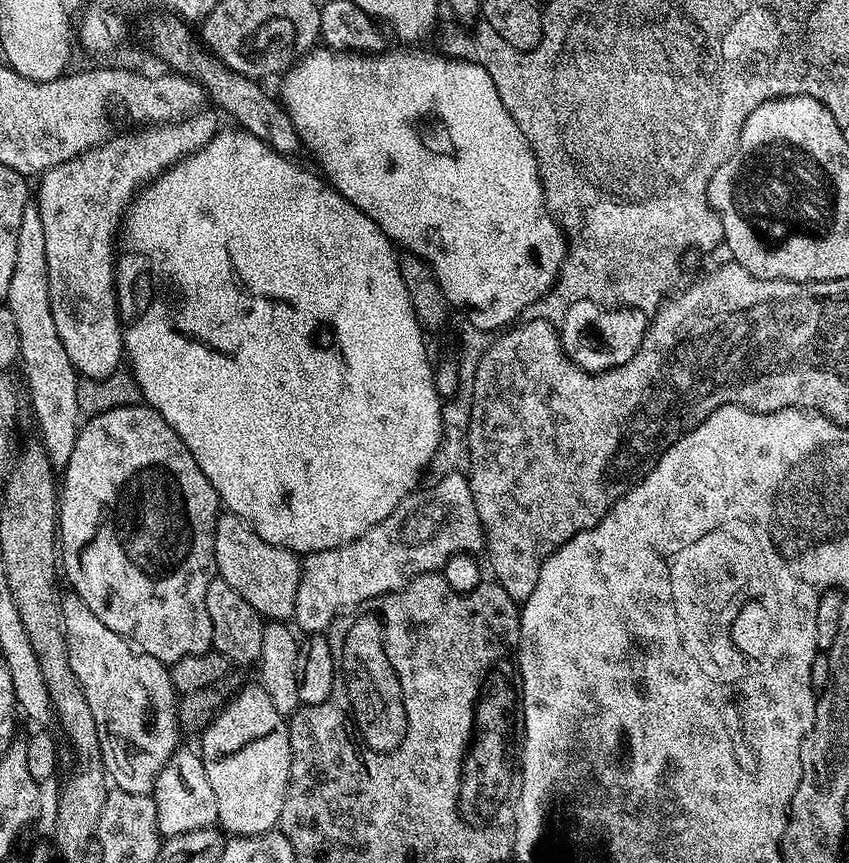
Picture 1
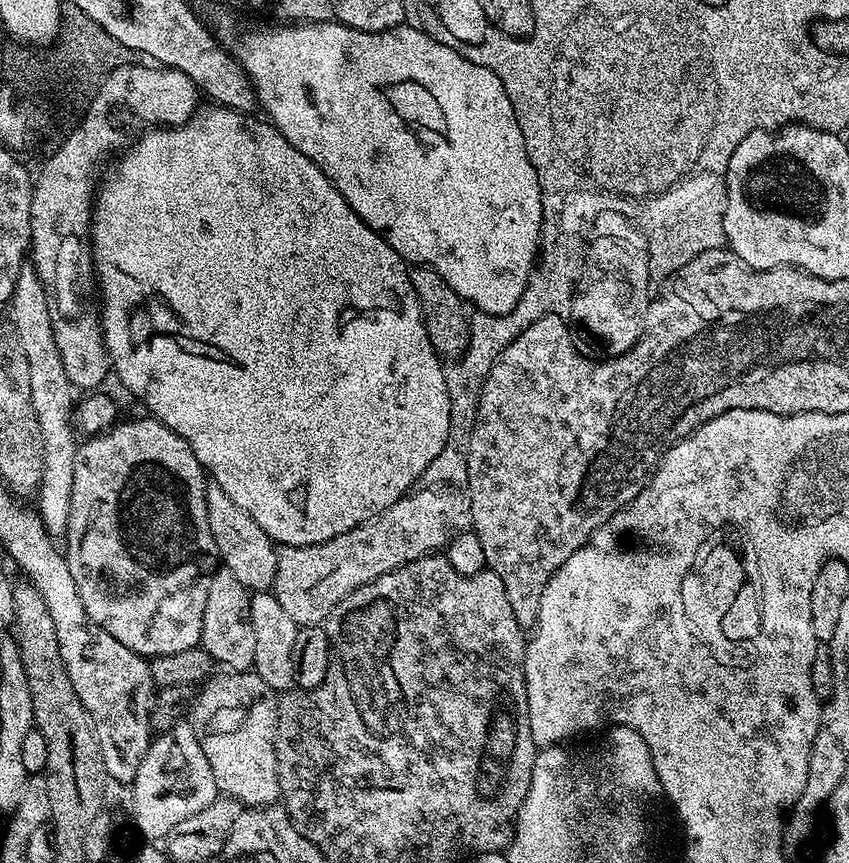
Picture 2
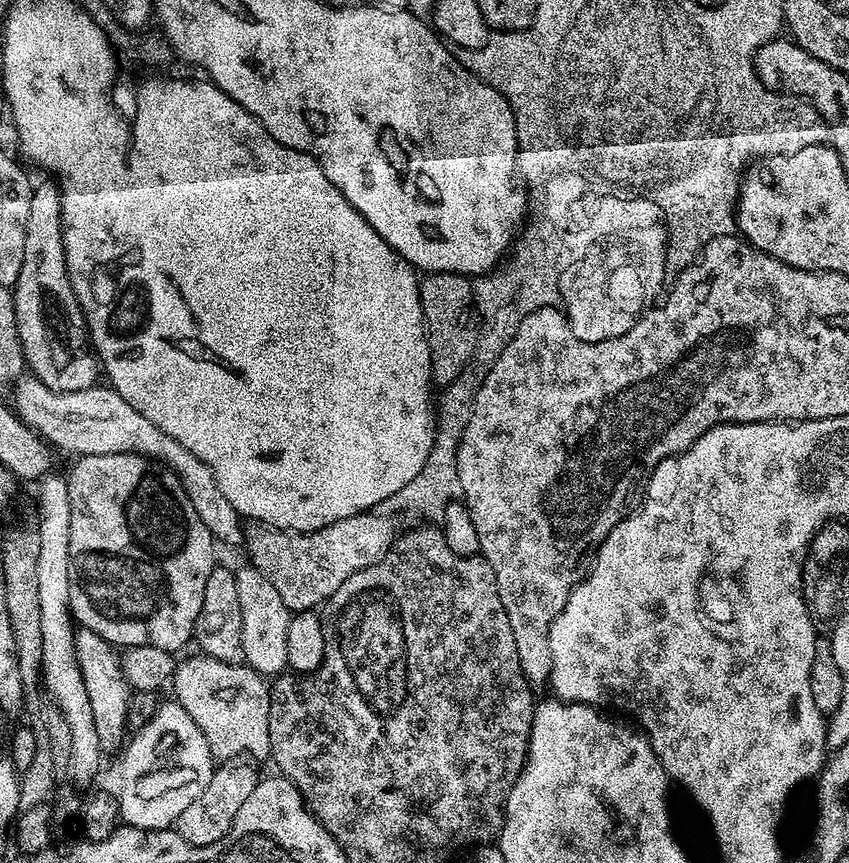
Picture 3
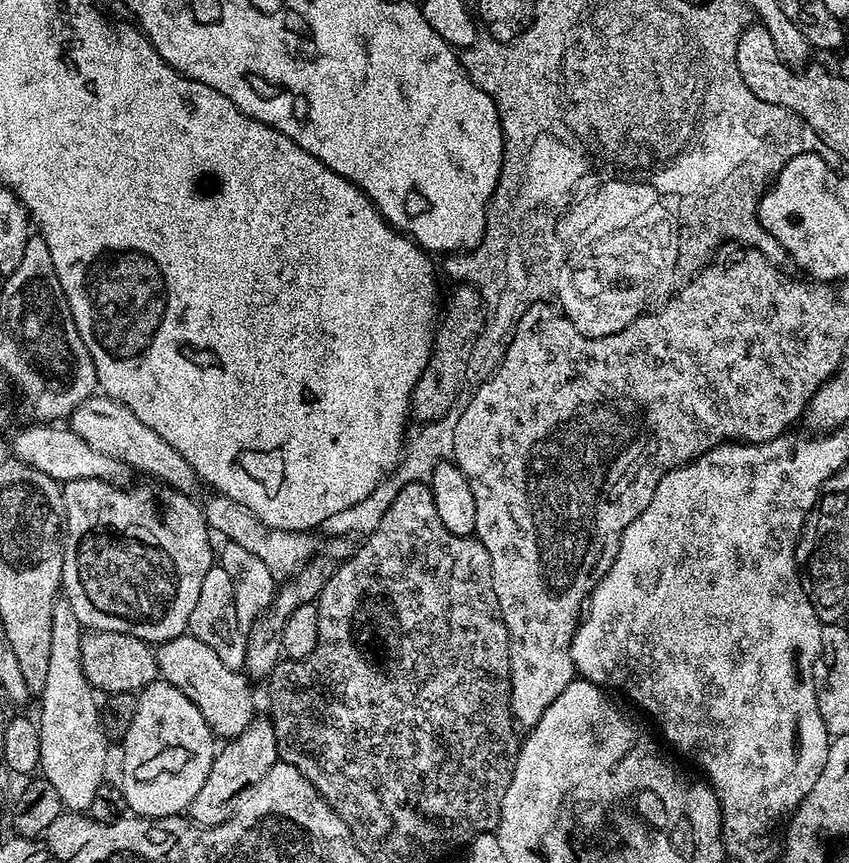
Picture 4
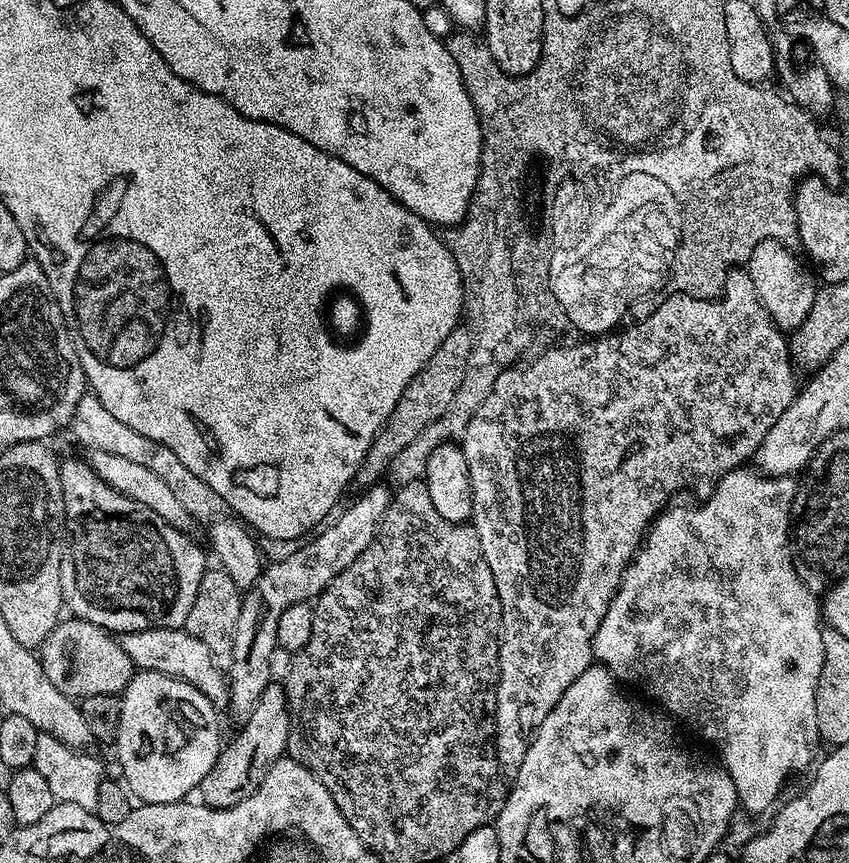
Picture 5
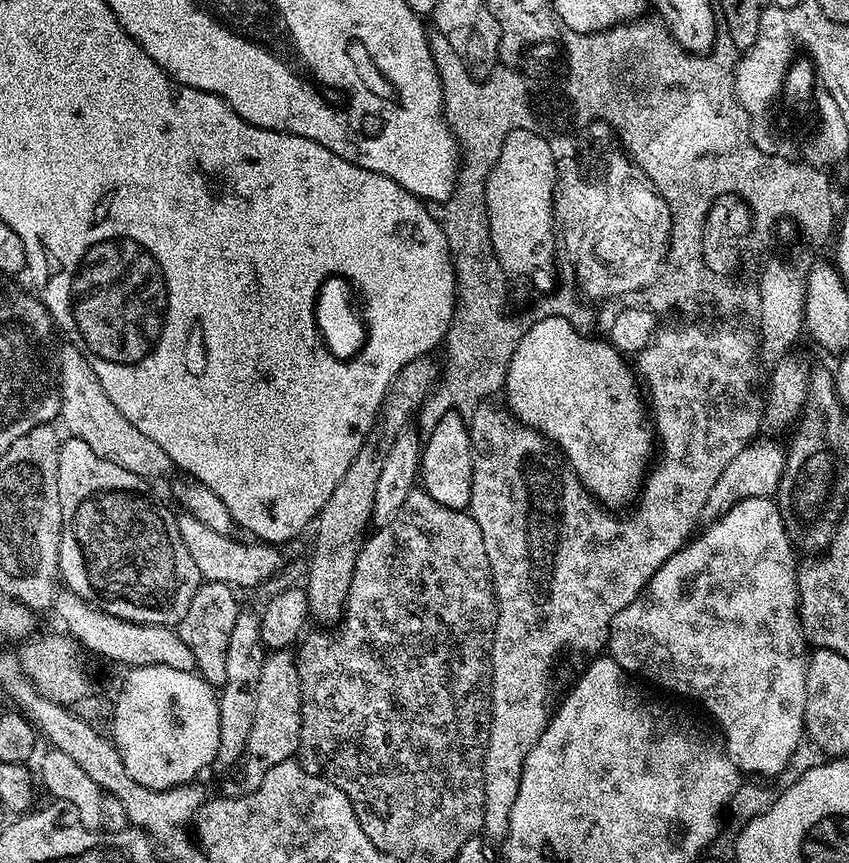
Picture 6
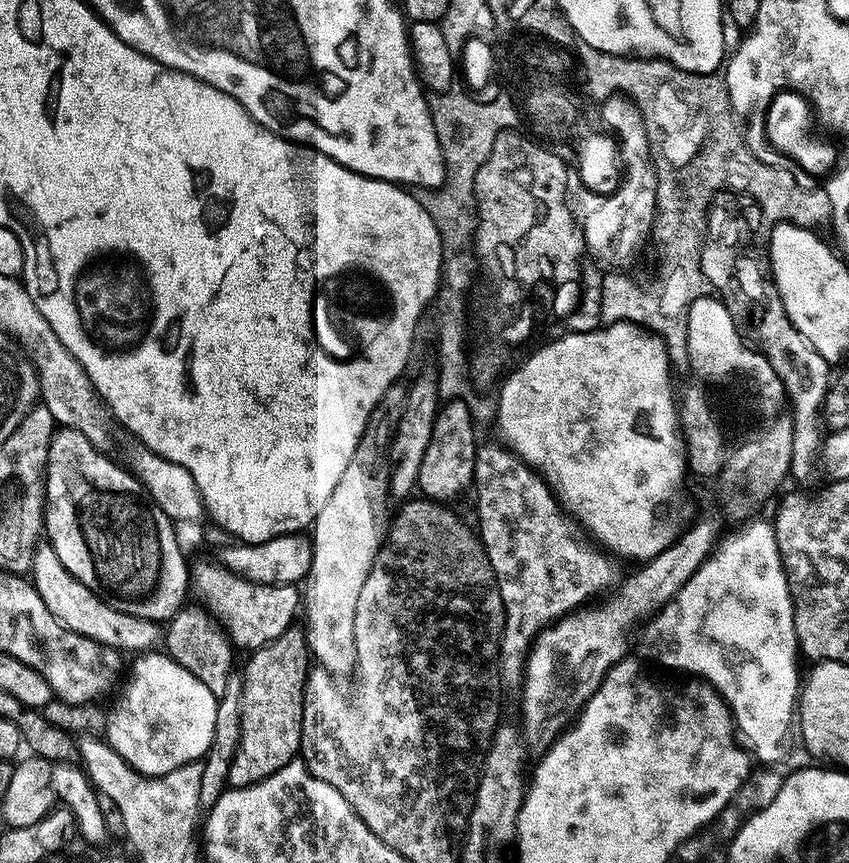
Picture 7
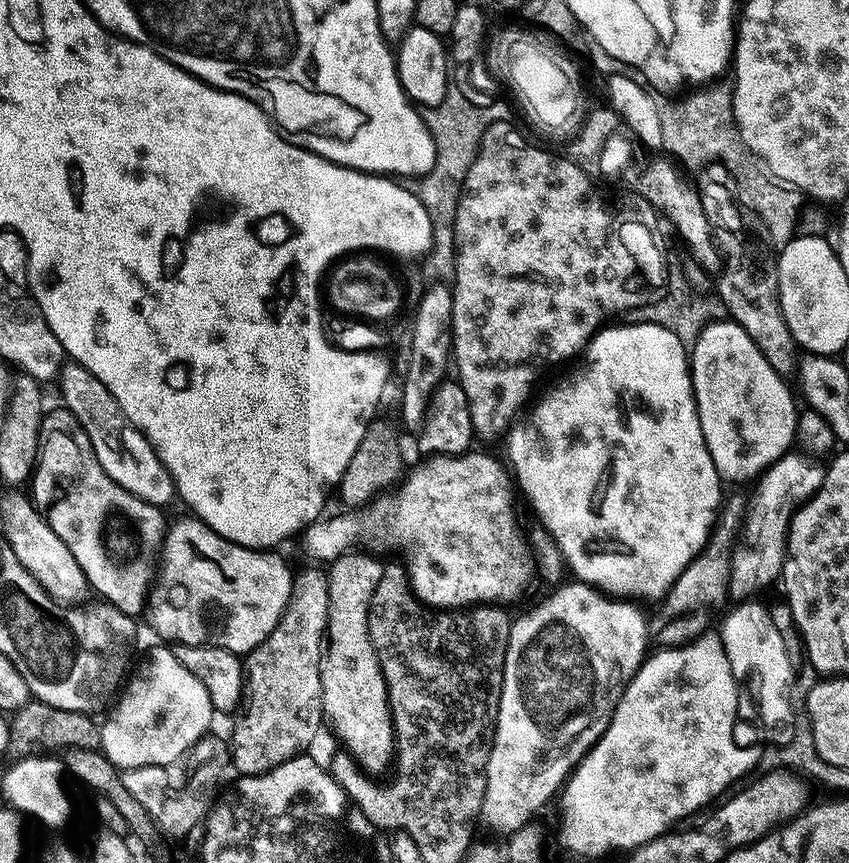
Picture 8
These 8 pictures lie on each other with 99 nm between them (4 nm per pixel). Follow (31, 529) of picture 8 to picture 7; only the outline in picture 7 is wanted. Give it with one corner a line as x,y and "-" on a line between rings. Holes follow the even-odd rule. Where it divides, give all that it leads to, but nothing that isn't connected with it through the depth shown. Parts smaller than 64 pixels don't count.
40,542
32,558
30,583
38,590
46,610
62,626
82,634
108,648
114,648
121,653
143,654
157,647
162,636
162,628
155,620
143,620
134,614
126,614
114,607
100,593
90,590
66,566
62,566
62,558
52,549
51,544

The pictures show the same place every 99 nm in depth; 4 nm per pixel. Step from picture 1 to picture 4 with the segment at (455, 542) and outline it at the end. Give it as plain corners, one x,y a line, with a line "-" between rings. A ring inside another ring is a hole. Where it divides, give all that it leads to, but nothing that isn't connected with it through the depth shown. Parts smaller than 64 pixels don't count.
219,494
209,497
209,500
202,504
204,521
209,529
215,535
217,532
218,535
225,536
223,539
227,543
242,546
249,554
258,557
270,569
270,574
274,574
276,581
291,581
317,555
315,535
271,528
266,526
266,522
262,522
262,518
258,518
258,514
254,514
254,510
246,510
246,506
234,502
234,498

